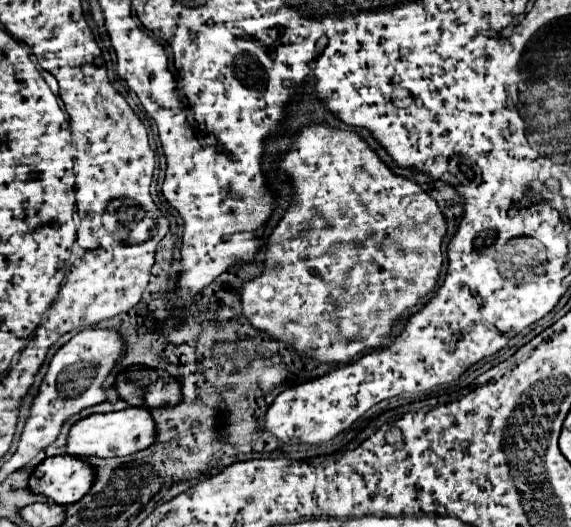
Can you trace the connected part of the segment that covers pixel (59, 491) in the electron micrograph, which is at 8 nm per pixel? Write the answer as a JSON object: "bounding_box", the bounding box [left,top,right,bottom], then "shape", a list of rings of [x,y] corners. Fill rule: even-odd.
{"bounding_box":[30,454,92,504],"shape":[[[68,454],[52,456],[40,462],[30,476],[30,490],[44,494],[56,504],[78,502],[92,484],[92,466]]]}

